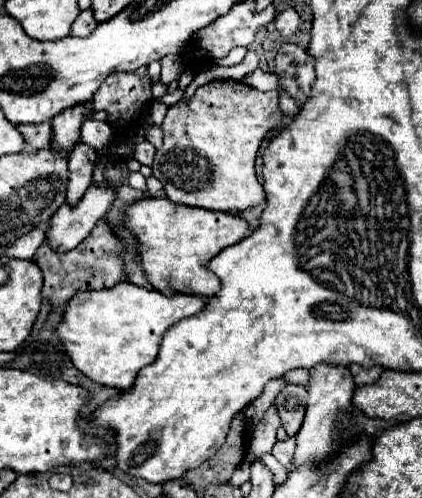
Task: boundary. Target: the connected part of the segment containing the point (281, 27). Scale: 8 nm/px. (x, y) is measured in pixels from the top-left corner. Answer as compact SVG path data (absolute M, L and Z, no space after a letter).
M284 9L276 15L274 25L282 37L290 37L300 25L300 15L294 9Z

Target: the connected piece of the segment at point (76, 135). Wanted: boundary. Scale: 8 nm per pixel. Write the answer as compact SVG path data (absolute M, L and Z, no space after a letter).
M72 107L72 111L62 111L54 121L54 139L52 139L52 147L60 149L72 149L72 145L80 139L80 125L82 125L82 113L84 107Z

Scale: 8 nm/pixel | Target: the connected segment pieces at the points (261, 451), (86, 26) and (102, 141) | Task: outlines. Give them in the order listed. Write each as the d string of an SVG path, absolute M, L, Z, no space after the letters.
M270 407L262 421L256 425L252 439L250 439L250 451L252 451L252 459L260 461L262 455L272 453L272 447L276 443L276 429L280 427L280 419L276 415L276 409Z
M88 7L88 9L84 9L82 13L80 13L80 17L74 21L74 25L72 25L72 33L70 35L74 35L74 37L86 37L86 35L90 35L94 29L96 29L96 19L94 19L94 15L92 15L92 9Z
M84 121L82 125L82 141L90 147L94 147L96 151L108 147L108 143L112 143L114 139L114 127L110 127L108 121Z

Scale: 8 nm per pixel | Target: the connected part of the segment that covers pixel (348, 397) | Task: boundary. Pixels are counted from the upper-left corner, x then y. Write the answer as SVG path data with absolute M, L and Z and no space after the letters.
M322 365L314 367L310 371L310 381L308 381L308 403L306 403L306 417L296 433L296 451L294 457L288 465L290 471L302 467L302 465L328 465L332 463L348 445L354 445L360 437L376 439L382 429L388 427L386 421L382 419L370 419L364 415L356 405L352 403L356 385L352 383L352 377L346 367L328 367Z

